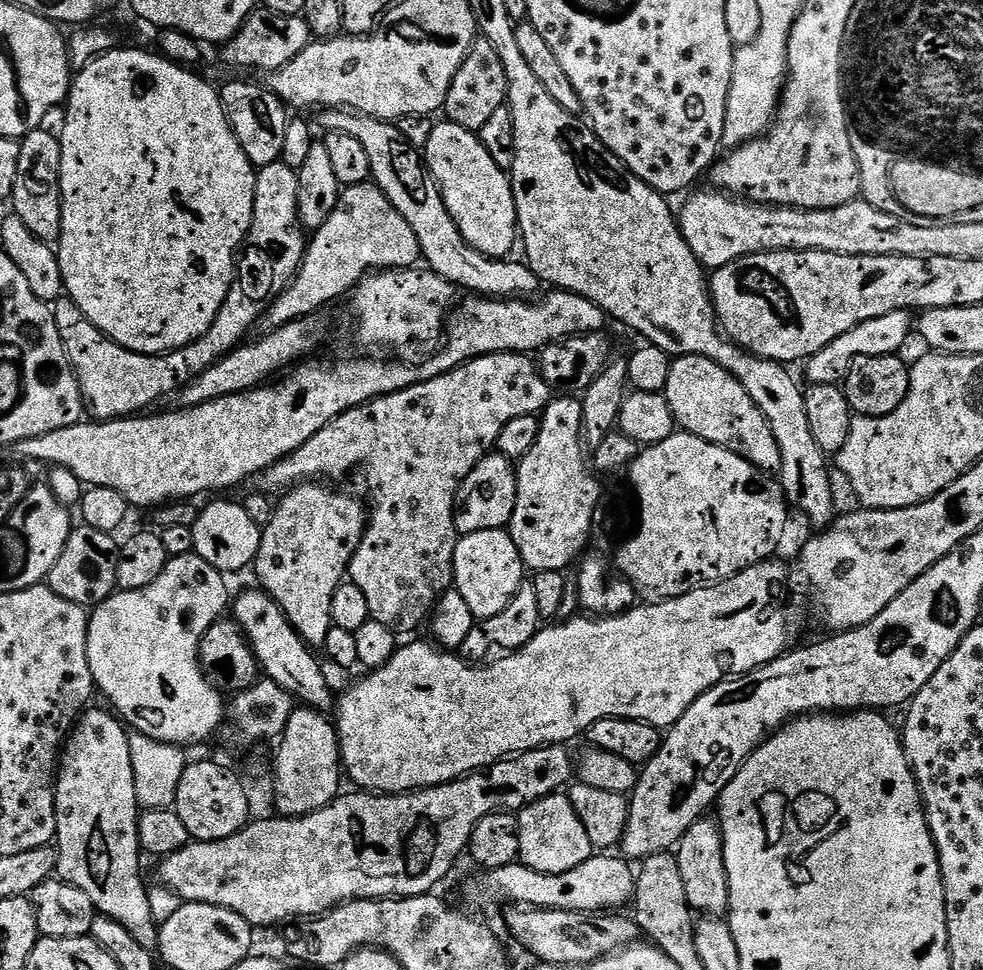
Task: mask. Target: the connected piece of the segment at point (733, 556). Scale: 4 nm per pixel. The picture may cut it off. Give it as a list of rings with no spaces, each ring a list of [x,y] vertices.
[[[677,430],[670,438],[664,439],[660,443],[651,444],[645,447],[640,455],[636,457],[626,474],[632,480],[634,492],[630,492],[626,506],[620,516],[620,526],[629,532],[612,532],[612,541],[606,544],[612,562],[616,565],[616,571],[624,577],[635,588],[637,597],[644,602],[655,602],[657,600],[669,600],[678,598],[682,594],[692,592],[701,586],[715,584],[721,580],[730,580],[737,576],[742,570],[746,570],[755,564],[763,564],[769,558],[775,557],[776,547],[782,539],[782,534],[790,519],[790,505],[784,495],[783,483],[775,475],[764,472],[760,468],[753,466],[749,460],[742,459],[738,454],[726,450],[717,444],[706,442],[694,434]]]

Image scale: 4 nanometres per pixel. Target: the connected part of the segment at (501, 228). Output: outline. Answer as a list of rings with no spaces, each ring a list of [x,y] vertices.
[[[451,122],[437,123],[430,136],[430,142],[422,145],[422,155],[427,163],[428,171],[440,185],[440,193],[444,199],[446,210],[454,218],[462,238],[474,250],[487,256],[508,258],[513,255],[512,247],[518,244],[518,225],[516,223],[516,199],[512,189],[509,173],[494,162],[490,150],[480,140],[473,129],[463,128]]]

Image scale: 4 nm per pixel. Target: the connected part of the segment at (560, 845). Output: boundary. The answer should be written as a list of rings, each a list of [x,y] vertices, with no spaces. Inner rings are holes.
[[[553,794],[528,804],[520,809],[516,825],[520,847],[518,860],[530,870],[538,870],[542,874],[566,874],[566,870],[582,866],[582,862],[594,854],[586,826],[582,826],[582,818],[574,814],[574,806],[567,794]]]

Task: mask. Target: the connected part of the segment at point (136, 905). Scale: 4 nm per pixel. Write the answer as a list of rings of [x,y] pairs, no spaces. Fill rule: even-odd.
[[[89,707],[76,721],[60,753],[54,841],[58,876],[87,894],[99,915],[113,916],[132,931],[141,946],[156,950],[160,946],[160,930],[150,912],[148,888],[140,877],[142,809],[134,790],[129,733],[108,712]]]

